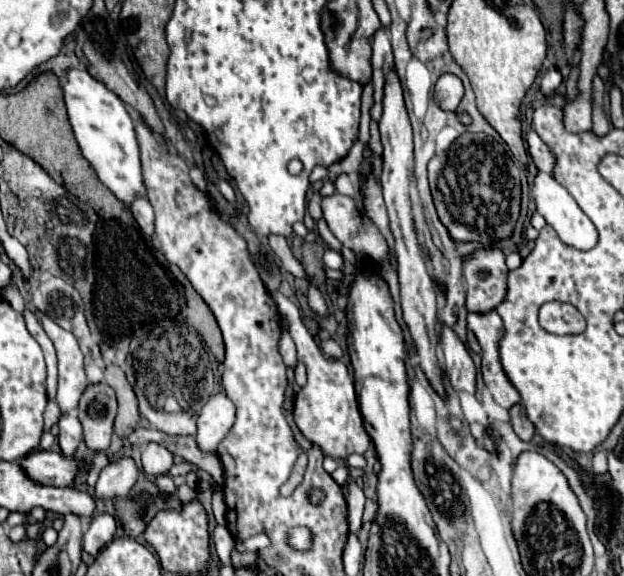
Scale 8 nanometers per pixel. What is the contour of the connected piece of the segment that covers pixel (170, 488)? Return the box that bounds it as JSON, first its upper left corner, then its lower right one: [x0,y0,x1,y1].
[156,474,176,494]

